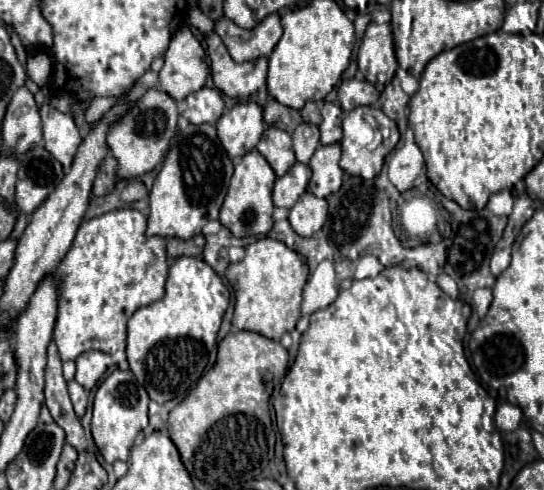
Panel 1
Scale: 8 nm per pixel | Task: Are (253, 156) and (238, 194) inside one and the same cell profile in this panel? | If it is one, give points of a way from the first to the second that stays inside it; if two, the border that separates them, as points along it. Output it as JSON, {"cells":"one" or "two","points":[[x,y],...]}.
{"cells":"one","points":[[244,189]]}

